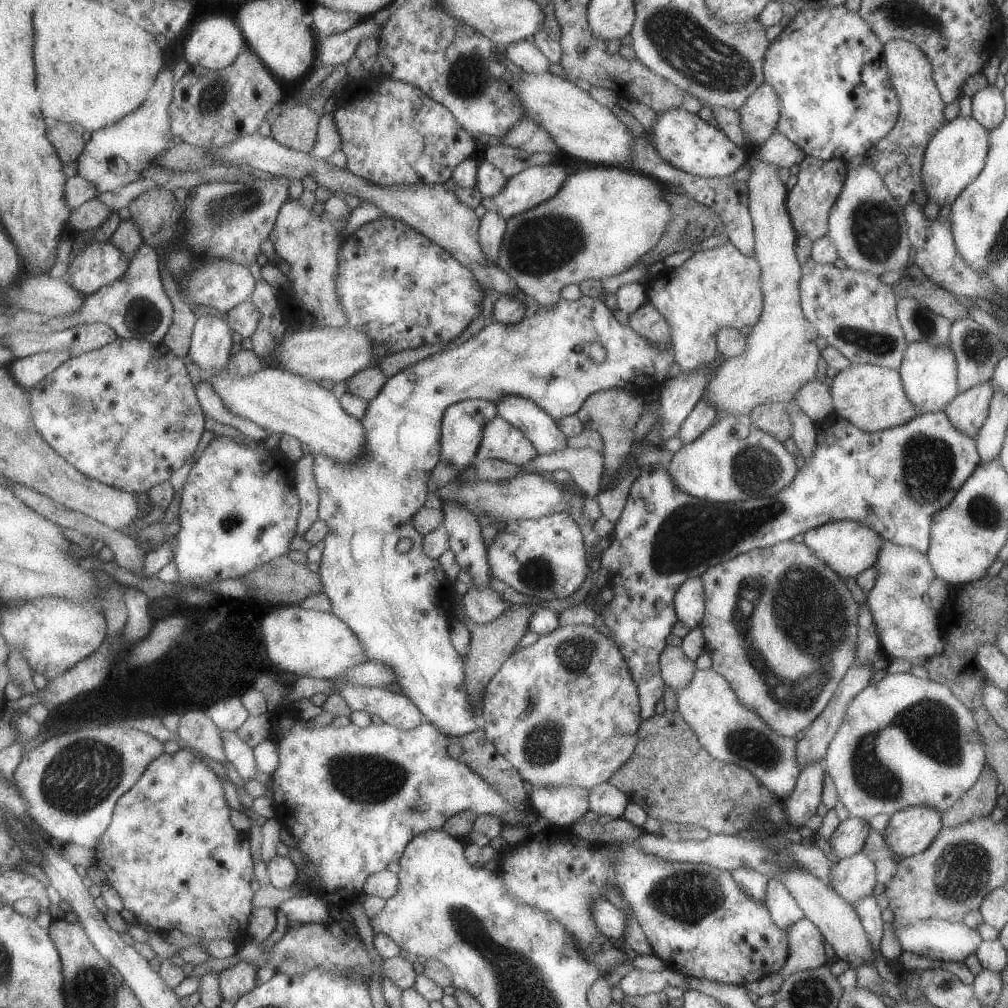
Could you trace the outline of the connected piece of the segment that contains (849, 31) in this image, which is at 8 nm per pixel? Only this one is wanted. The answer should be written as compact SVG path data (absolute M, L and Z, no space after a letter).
M845 4L834 5L830 8L822 7L820 9L798 11L796 16L791 18L788 25L782 29L781 34L770 43L763 62L764 83L770 85L781 100L780 118L776 125L776 131L788 137L788 140L799 146L806 155L822 159L823 161L836 159L848 162L852 156L866 156L868 150L894 128L901 109L897 92L892 86L891 76L887 69L883 52L884 45L876 36L876 33L869 27L869 24L860 16L858 11L850 11Z

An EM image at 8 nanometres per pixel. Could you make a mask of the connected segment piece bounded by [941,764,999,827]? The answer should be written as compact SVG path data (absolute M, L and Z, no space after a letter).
M986 764L975 785L966 792L961 802L941 815L944 827L959 824L988 816L995 807L998 795L999 778L996 771Z

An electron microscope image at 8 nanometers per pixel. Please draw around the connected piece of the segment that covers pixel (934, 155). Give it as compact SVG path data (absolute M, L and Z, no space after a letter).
M958 115L952 121L944 123L944 126L934 133L926 147L922 168L921 181L924 192L929 200L934 200L942 208L945 204L952 204L960 193L966 188L985 167L987 154L990 148L989 130L986 130L974 117L962 117Z

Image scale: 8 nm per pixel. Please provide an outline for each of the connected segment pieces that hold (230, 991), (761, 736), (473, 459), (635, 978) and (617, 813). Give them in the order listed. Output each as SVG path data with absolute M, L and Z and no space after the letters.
M244 960L229 969L224 969L219 975L225 999L237 1002L260 986L258 985L258 970L255 964Z
M713 668L697 669L692 680L675 694L677 711L697 734L699 743L710 756L752 772L780 801L788 798L801 773L797 763L796 738L774 732L754 710L739 701L728 681Z
M468 399L452 405L447 410L447 415L443 422L443 458L457 466L460 478L462 478L461 472L463 470L477 463L478 454L485 439L487 426L491 423L491 420L494 420L498 415L500 415L499 404L488 399Z
M670 968L662 972L632 969L617 984L628 997L643 997L650 993L664 991L667 986L688 990L685 976Z
M610 781L603 782L589 790L590 810L600 816L619 819L627 810L629 798Z

